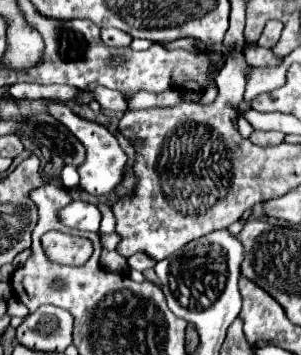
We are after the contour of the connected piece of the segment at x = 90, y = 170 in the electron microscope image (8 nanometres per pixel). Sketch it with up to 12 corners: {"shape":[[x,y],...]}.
{"shape":[[52,102],[48,112],[84,146],[80,186],[108,196],[128,156],[102,124]]}

